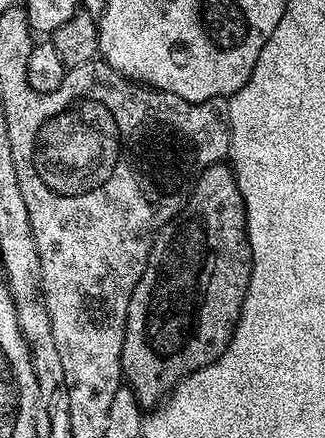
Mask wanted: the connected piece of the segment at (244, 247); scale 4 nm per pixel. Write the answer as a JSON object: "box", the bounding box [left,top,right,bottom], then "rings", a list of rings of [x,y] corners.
{"box":[121,164,253,408],"rings":[[[229,164],[208,166],[197,177],[185,206],[164,228],[157,231],[147,260],[147,268],[135,284],[135,292],[127,308],[121,373],[129,389],[135,392],[142,408],[153,408],[199,368],[219,360],[233,338],[249,281],[253,275],[253,253],[245,231],[245,205],[239,184]]]}

